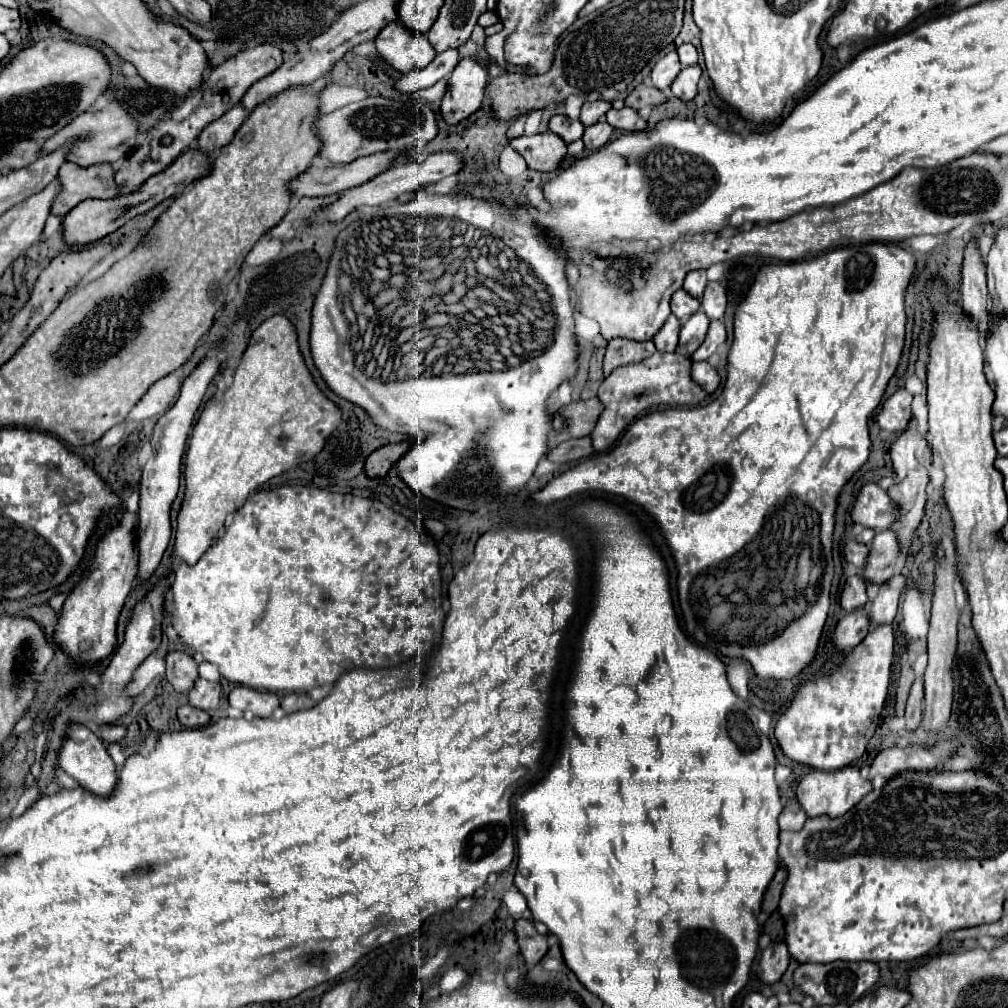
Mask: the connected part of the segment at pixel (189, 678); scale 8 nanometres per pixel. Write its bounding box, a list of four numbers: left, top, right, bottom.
[166,650,198,692]

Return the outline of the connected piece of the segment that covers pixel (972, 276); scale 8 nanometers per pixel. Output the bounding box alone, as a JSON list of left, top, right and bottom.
[960,240,990,340]

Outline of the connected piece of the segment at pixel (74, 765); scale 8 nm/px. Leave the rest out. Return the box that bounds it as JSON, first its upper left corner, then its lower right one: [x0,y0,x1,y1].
[58,724,118,798]

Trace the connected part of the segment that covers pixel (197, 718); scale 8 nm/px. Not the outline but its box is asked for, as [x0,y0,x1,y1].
[178,706,210,728]

